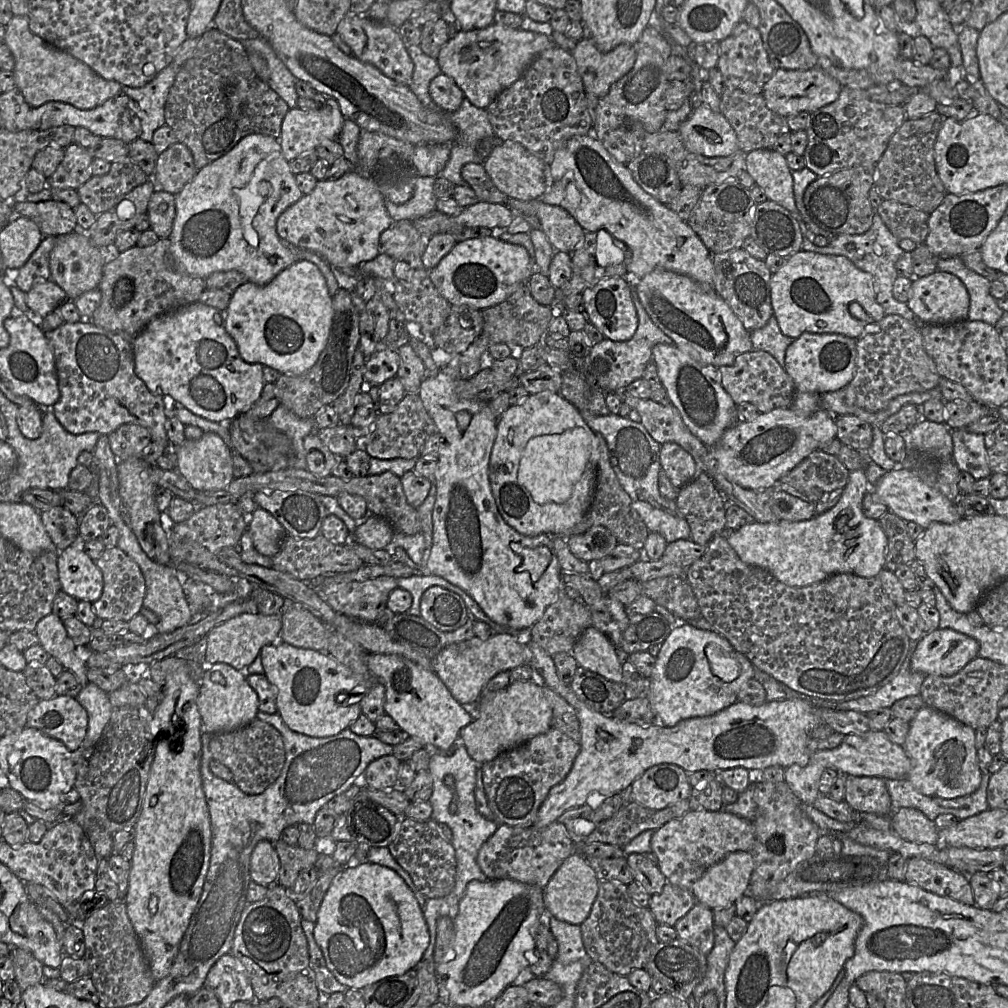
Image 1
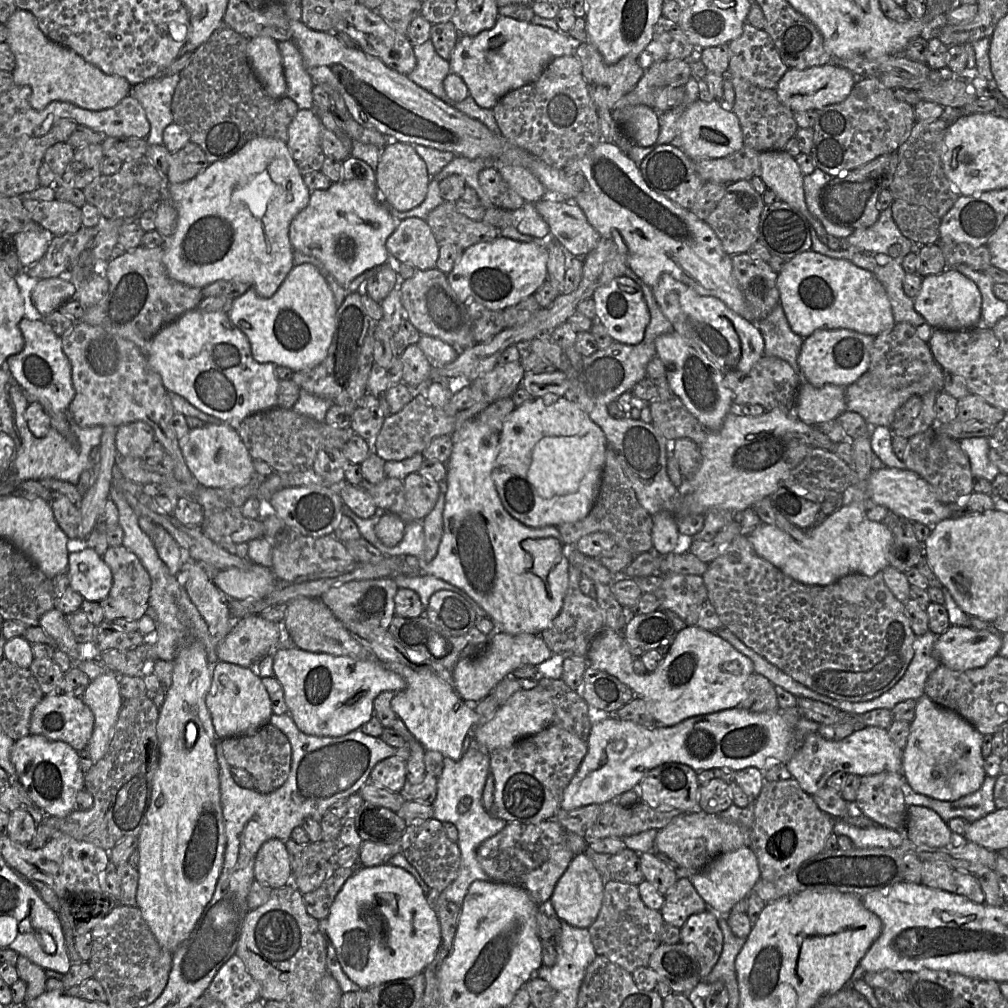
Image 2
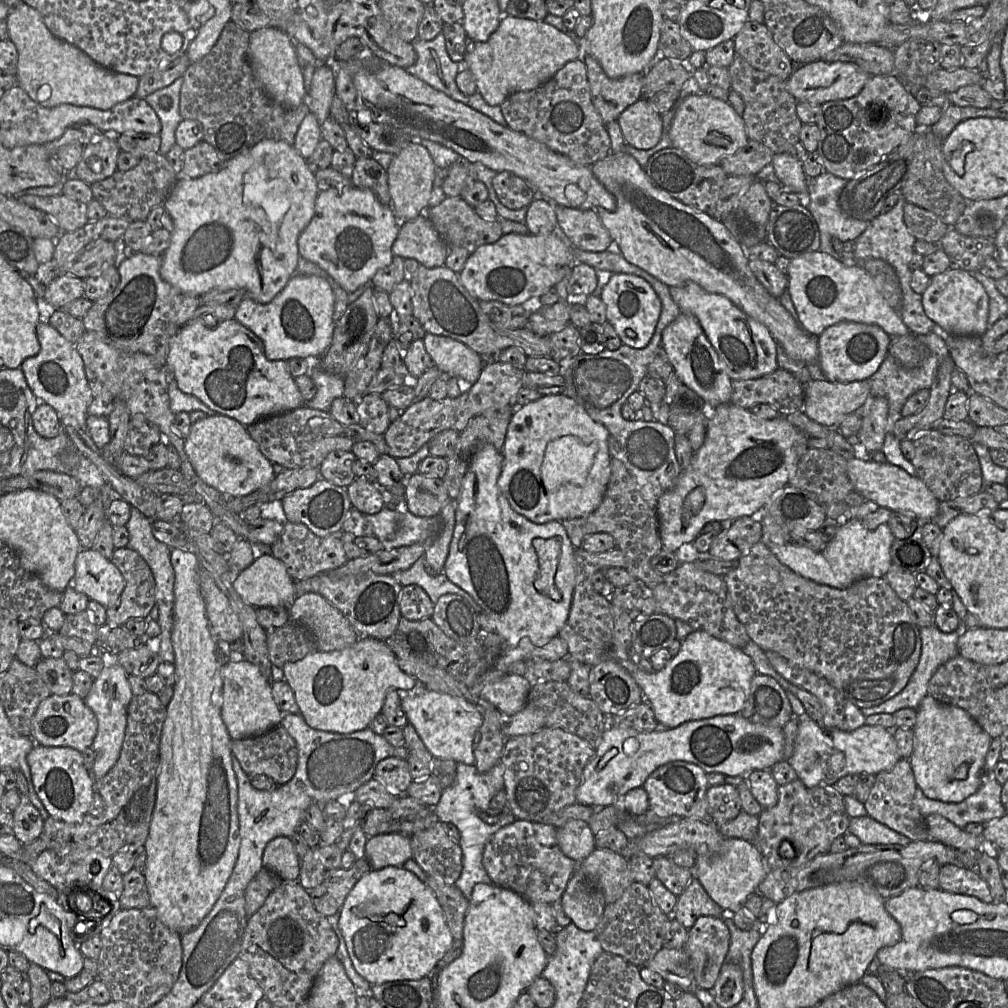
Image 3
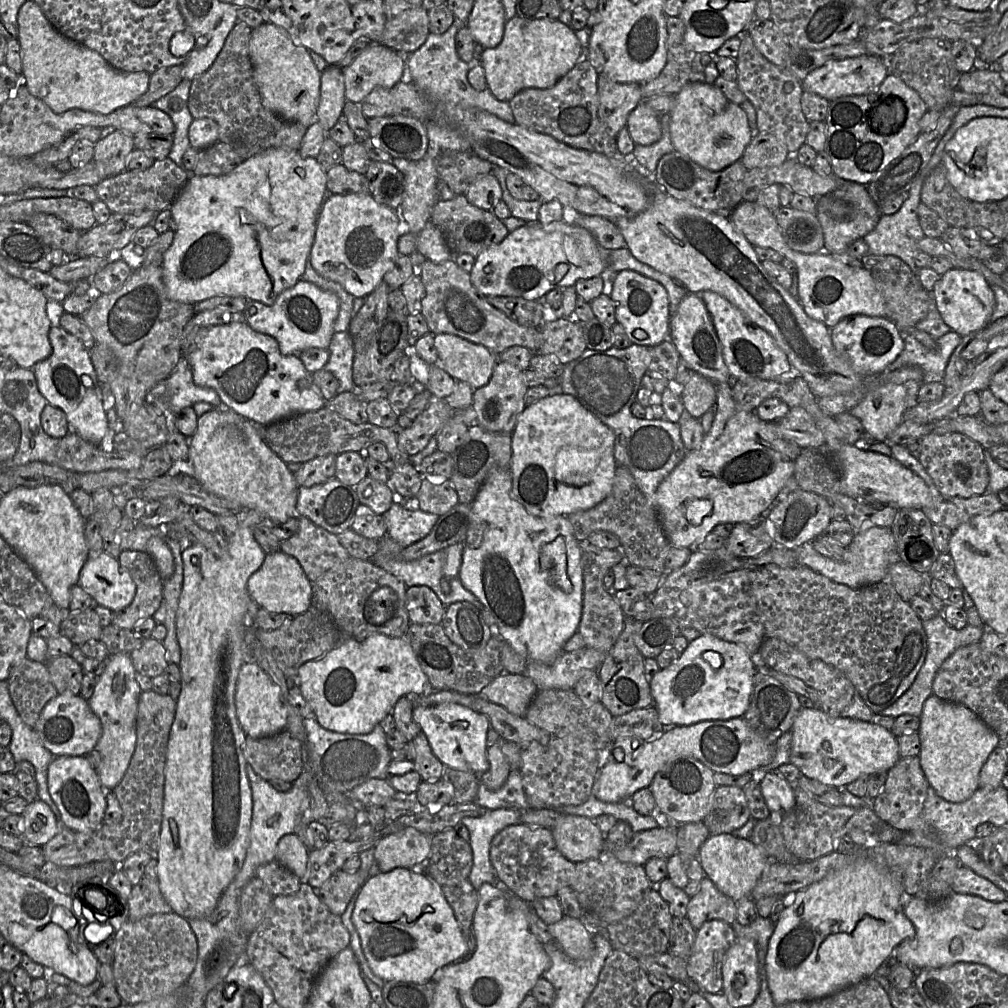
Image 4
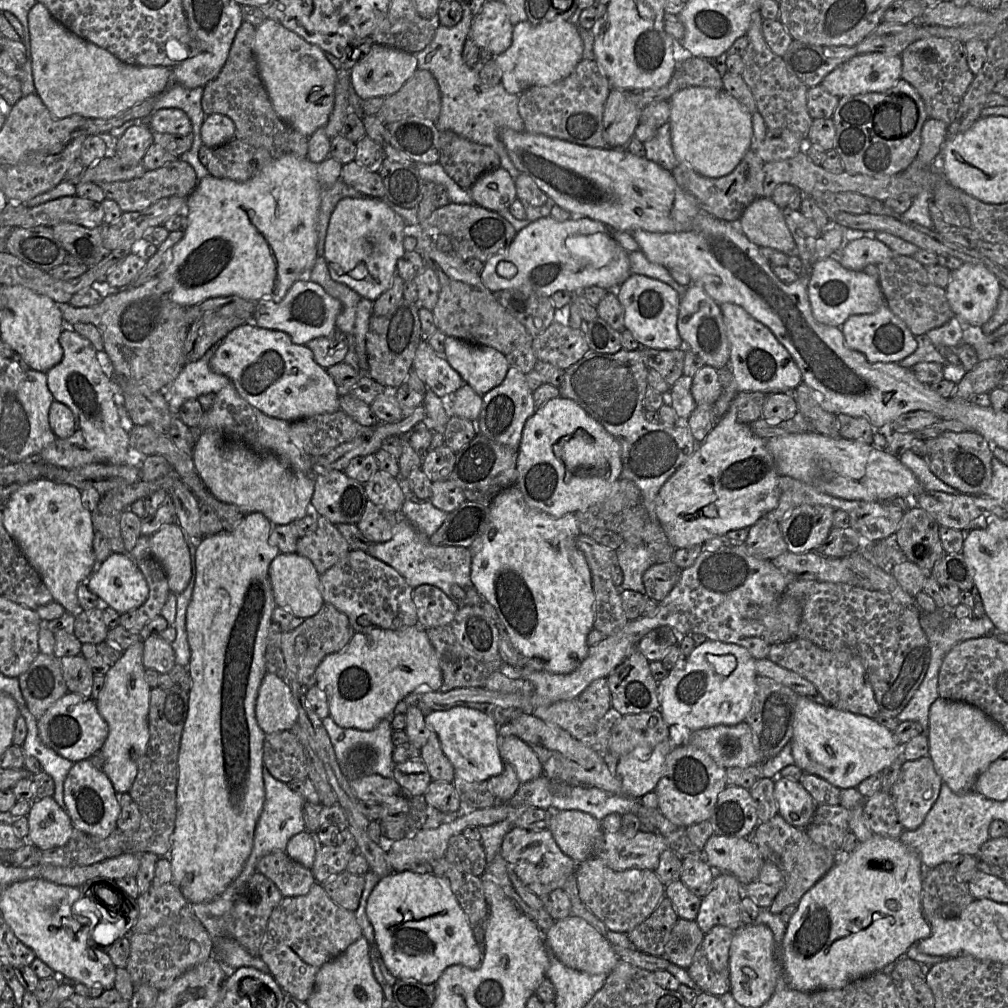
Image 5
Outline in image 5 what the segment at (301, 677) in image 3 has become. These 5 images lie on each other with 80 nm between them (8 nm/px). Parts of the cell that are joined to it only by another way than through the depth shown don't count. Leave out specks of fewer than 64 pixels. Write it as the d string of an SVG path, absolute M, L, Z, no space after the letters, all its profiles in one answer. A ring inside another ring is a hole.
M418 624L398 631L373 629L366 633L355 633L342 650L321 661L315 679L315 686L326 694L329 717L342 728L363 731L370 731L381 720L387 719L398 702L409 694L439 691L443 683L439 661L426 628Z

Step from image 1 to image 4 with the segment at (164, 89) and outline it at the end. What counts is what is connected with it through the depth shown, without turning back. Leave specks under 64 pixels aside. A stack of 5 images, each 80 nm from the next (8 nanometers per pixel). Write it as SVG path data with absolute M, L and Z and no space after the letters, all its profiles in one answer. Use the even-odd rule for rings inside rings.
M183 79L171 92L152 104L166 112L174 123L173 145L168 158L180 166L185 151L190 147L188 131L194 119L188 108L190 87L191 81Z

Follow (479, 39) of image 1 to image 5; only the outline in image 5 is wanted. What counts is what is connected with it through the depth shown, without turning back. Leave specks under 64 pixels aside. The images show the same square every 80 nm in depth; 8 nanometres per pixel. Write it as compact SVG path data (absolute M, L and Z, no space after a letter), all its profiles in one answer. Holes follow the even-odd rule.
M563 20L538 25L523 21L514 25L510 47L493 60L502 72L501 85L508 93L520 95L530 87L548 86L566 78L582 59L582 51L577 25Z

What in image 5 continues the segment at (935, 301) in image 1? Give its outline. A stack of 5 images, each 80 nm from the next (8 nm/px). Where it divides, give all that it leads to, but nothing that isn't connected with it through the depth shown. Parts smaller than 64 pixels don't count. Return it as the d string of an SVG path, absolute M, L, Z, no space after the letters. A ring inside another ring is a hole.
M964 263L951 270L950 281L945 287L946 298L954 313L963 324L981 327L993 314L1002 290L997 277L979 264Z

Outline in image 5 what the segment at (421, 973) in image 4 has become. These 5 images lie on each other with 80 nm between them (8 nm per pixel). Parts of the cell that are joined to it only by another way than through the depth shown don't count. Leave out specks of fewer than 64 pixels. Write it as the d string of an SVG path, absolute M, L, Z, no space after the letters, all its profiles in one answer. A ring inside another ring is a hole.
M405 870L380 878L368 898L366 915L373 926L381 958L388 971L396 978L413 978L424 984L435 984L450 965L461 964L471 969L481 965L483 952L475 940L467 916L449 883L440 877Z

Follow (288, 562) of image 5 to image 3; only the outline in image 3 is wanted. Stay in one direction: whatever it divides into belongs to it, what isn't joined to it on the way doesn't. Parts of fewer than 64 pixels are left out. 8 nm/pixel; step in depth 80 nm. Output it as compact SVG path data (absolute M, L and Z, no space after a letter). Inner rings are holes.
M271 554L256 559L237 576L232 586L242 601L254 608L286 607L288 609L297 598L295 580L287 572L285 564Z

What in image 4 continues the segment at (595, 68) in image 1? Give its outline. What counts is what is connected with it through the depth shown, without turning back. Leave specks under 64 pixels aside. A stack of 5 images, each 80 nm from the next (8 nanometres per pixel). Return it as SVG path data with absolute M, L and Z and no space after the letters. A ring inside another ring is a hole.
M599 73L598 115L612 137L626 127L631 111L641 102L641 87L639 83L618 83Z

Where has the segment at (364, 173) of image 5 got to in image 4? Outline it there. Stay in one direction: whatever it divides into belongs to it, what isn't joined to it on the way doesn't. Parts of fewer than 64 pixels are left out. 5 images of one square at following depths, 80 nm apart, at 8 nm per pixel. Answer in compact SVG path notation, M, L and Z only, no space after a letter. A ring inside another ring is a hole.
M343 164L327 170L327 192L330 194L369 193L369 182L362 173L351 171Z

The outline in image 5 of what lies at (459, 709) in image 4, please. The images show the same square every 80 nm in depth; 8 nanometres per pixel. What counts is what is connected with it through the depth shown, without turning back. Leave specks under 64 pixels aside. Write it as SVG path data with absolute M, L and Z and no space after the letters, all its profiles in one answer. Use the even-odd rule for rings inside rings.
M454 707L424 715L426 726L437 735L441 749L454 771L467 781L487 781L502 773L504 761L499 752L503 739L498 736L495 721L478 710Z

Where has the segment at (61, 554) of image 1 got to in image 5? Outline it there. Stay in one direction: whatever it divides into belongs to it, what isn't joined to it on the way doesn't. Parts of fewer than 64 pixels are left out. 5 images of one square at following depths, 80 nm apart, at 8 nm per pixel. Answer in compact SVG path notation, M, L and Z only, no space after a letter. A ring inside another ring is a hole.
M112 553L84 583L119 614L140 607L149 594L145 577L127 554Z

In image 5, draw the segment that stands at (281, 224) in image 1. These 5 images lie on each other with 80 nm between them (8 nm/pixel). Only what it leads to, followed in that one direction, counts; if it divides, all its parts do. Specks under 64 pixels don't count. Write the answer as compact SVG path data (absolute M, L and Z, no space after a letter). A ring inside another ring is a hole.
M376 197L341 199L329 220L323 256L333 280L353 289L361 297L375 301L390 288L397 260L405 252L403 239L408 227L384 200Z

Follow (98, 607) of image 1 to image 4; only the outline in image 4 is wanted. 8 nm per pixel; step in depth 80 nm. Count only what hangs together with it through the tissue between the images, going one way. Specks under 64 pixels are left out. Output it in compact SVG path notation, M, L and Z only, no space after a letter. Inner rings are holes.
M123 550L118 561L131 575L136 593L124 610L113 612L111 625L132 631L134 626L152 617L163 599L163 579L153 558L145 552Z

